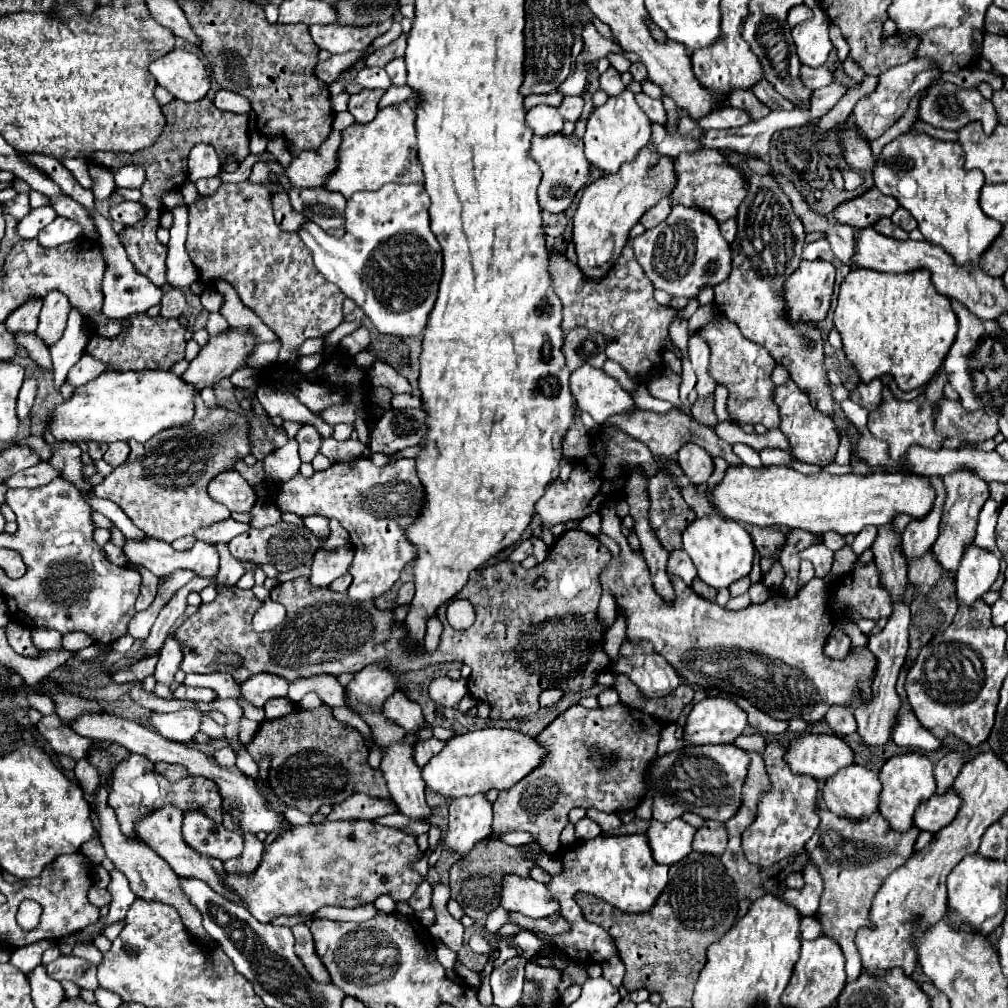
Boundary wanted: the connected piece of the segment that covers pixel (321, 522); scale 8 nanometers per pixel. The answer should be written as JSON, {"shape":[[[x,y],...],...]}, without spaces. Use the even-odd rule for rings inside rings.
{"shape":[[[304,516],[304,526],[310,526],[310,530],[316,530],[318,536],[328,538],[330,530],[328,530],[328,520],[324,516]]]}

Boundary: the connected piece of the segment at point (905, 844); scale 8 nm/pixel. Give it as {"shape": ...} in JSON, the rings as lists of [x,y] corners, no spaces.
{"shape":[[[818,808],[818,816],[820,826],[810,842],[806,842],[806,852],[824,880],[824,894],[816,918],[822,924],[824,936],[836,940],[842,948],[846,958],[848,982],[854,982],[854,978],[858,978],[858,974],[862,972],[862,958],[856,950],[854,936],[860,928],[872,926],[870,906],[874,894],[888,874],[906,864],[906,860],[914,852],[914,842],[920,830],[910,828],[906,834],[898,834],[888,826],[886,818],[882,818],[880,812],[870,814],[870,818],[862,818],[862,822],[850,822],[848,818],[840,818],[826,808]]]}

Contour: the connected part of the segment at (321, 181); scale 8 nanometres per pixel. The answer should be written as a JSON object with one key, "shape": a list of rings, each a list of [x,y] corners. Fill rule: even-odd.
{"shape":[[[332,130],[328,140],[318,150],[308,150],[294,158],[290,168],[286,168],[286,178],[290,180],[290,184],[298,188],[324,186],[326,178],[332,174],[338,162],[340,140],[342,140],[340,132]]]}

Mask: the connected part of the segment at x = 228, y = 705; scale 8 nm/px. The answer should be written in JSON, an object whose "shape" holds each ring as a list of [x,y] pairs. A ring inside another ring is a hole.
{"shape":[[[216,700],[207,703],[196,702],[202,712],[206,712],[206,708],[212,706],[212,710],[218,710],[222,712],[226,718],[228,718],[228,724],[224,726],[226,728],[226,736],[228,736],[228,742],[236,742],[238,736],[236,736],[236,726],[238,726],[238,720],[242,720],[242,712],[240,712],[240,704],[236,700]]]}

